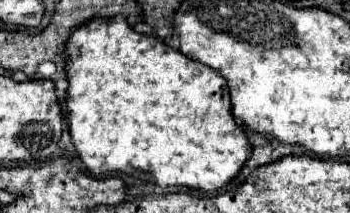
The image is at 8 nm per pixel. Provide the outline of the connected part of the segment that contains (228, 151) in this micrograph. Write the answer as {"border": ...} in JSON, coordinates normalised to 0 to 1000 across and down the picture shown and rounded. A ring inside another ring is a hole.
{"border":[[[354,80],[269,89],[269,99],[251,99],[246,117],[223,127],[194,192],[189,249],[194,249],[189,343],[194,343],[194,380],[200,380],[189,512],[194,512],[194,568],[200,568],[200,634],[206,634],[211,690],[217,690],[223,728],[229,728],[229,746],[246,775],[257,822],[286,831],[303,812],[343,803],[343,812],[360,812],[377,831],[406,831],[406,822],[429,812],[429,840],[457,878],[537,878],[537,887],[566,887],[566,897],[594,906],[594,897],[617,897],[617,887],[651,869],[669,831],[680,831],[697,765],[720,737],[720,681],[714,681],[697,606],[669,568],[663,502],[657,502],[657,446],[651,446],[640,362],[611,343],[600,315],[589,315],[566,286],[549,286],[531,258],[520,258],[514,239],[480,221],[469,192],[457,192],[434,164],[389,155]]]}

